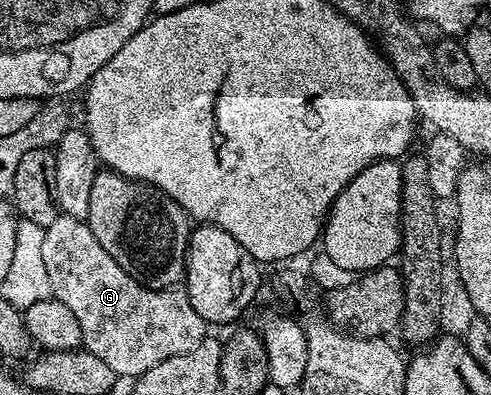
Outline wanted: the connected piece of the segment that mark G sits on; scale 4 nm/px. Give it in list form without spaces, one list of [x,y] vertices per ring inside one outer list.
[[[57,214],[56,220],[44,228],[42,265],[46,265],[46,277],[52,286],[51,298],[67,305],[82,328],[83,350],[106,361],[113,376],[138,377],[146,373],[146,369],[154,369],[158,361],[166,361],[166,357],[190,353],[194,345],[206,338],[206,324],[202,317],[198,317],[198,313],[194,313],[187,290],[159,291],[141,285],[137,279],[130,277],[130,273],[126,273],[126,269],[122,269],[122,265],[118,265],[118,261],[114,261],[114,257],[110,257],[110,253],[106,253],[106,249],[102,249],[102,245],[98,245],[98,237],[94,237],[85,220]]]

